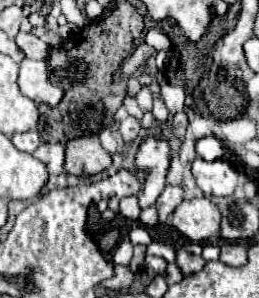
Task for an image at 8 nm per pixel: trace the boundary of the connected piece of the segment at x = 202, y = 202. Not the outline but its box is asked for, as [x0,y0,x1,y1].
[172,198,220,242]

